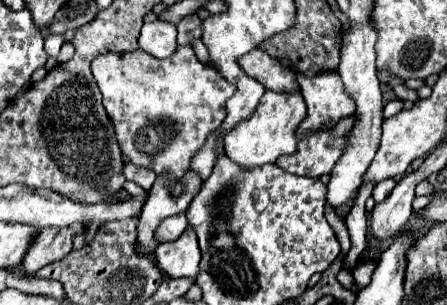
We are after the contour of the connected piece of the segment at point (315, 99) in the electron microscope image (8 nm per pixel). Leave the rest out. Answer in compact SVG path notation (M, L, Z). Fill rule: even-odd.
M326 70L312 78L297 76L297 80L302 98L308 106L306 120L298 128L300 138L306 130L316 130L330 120L338 122L354 114L356 104L352 104L352 98L344 92L344 84L336 70Z

